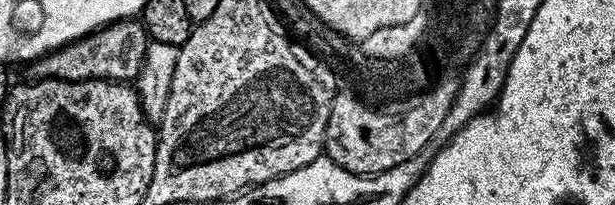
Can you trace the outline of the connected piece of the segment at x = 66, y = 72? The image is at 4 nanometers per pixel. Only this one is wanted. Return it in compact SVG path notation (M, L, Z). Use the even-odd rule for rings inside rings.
M139 19L117 20L89 36L66 44L56 51L31 61L32 76L37 80L118 80L132 82L139 77L150 51L150 37Z

